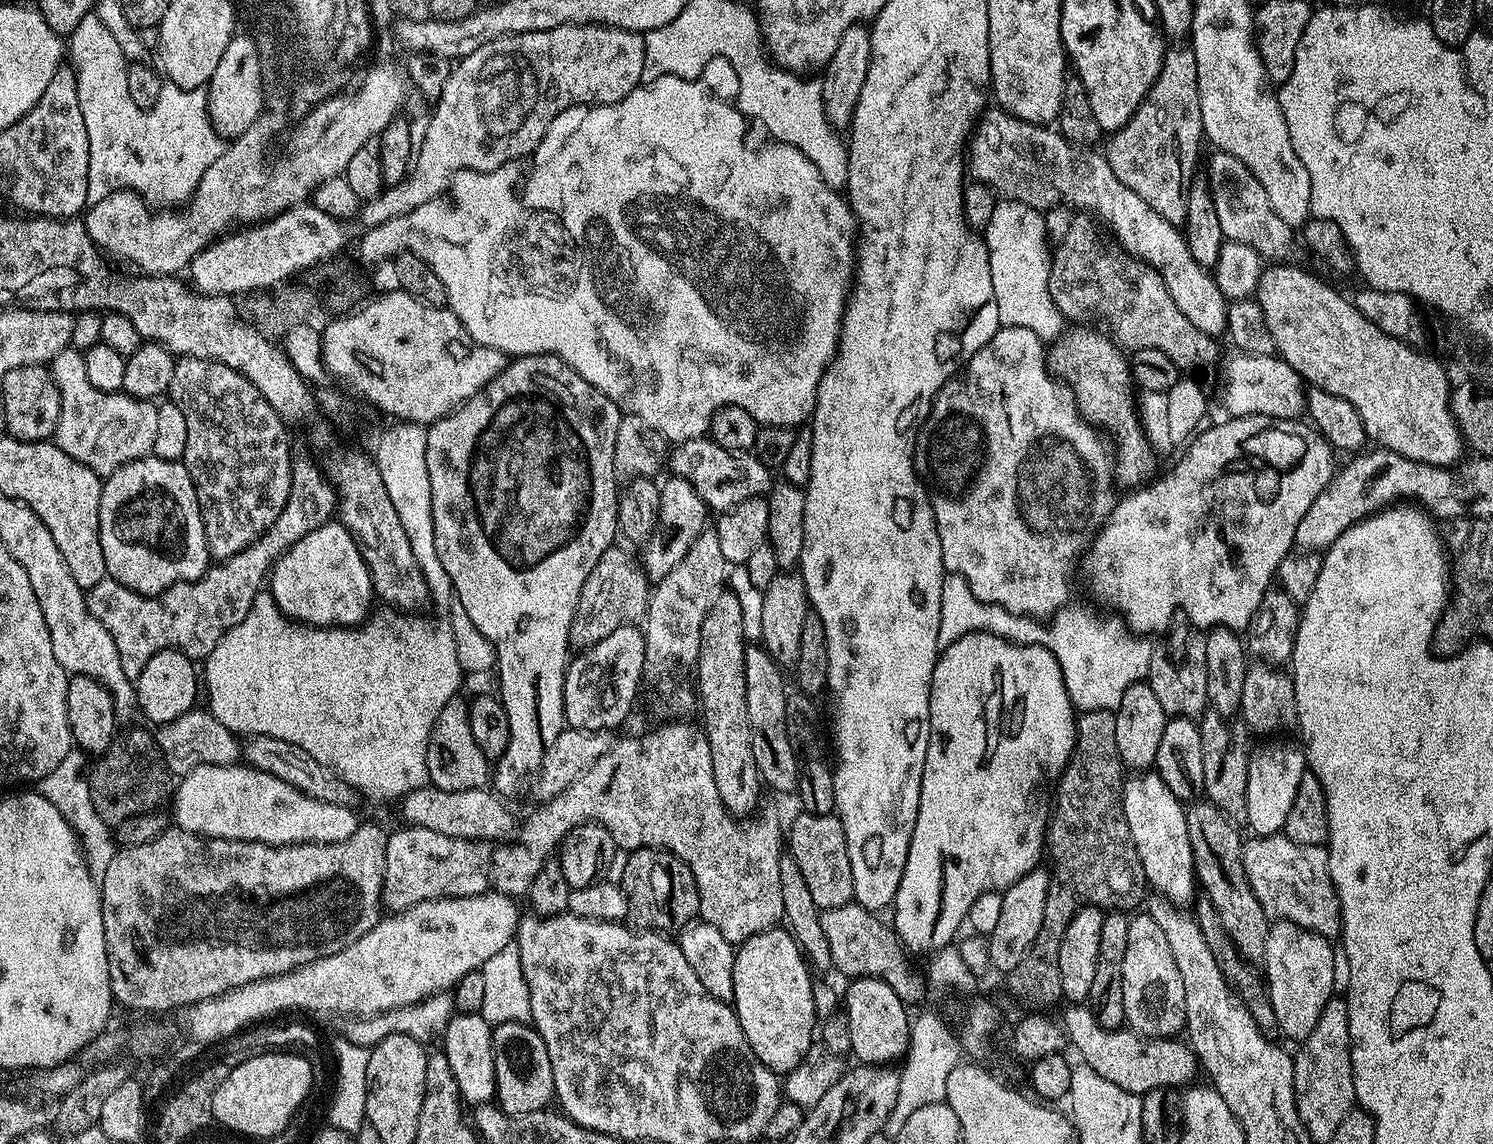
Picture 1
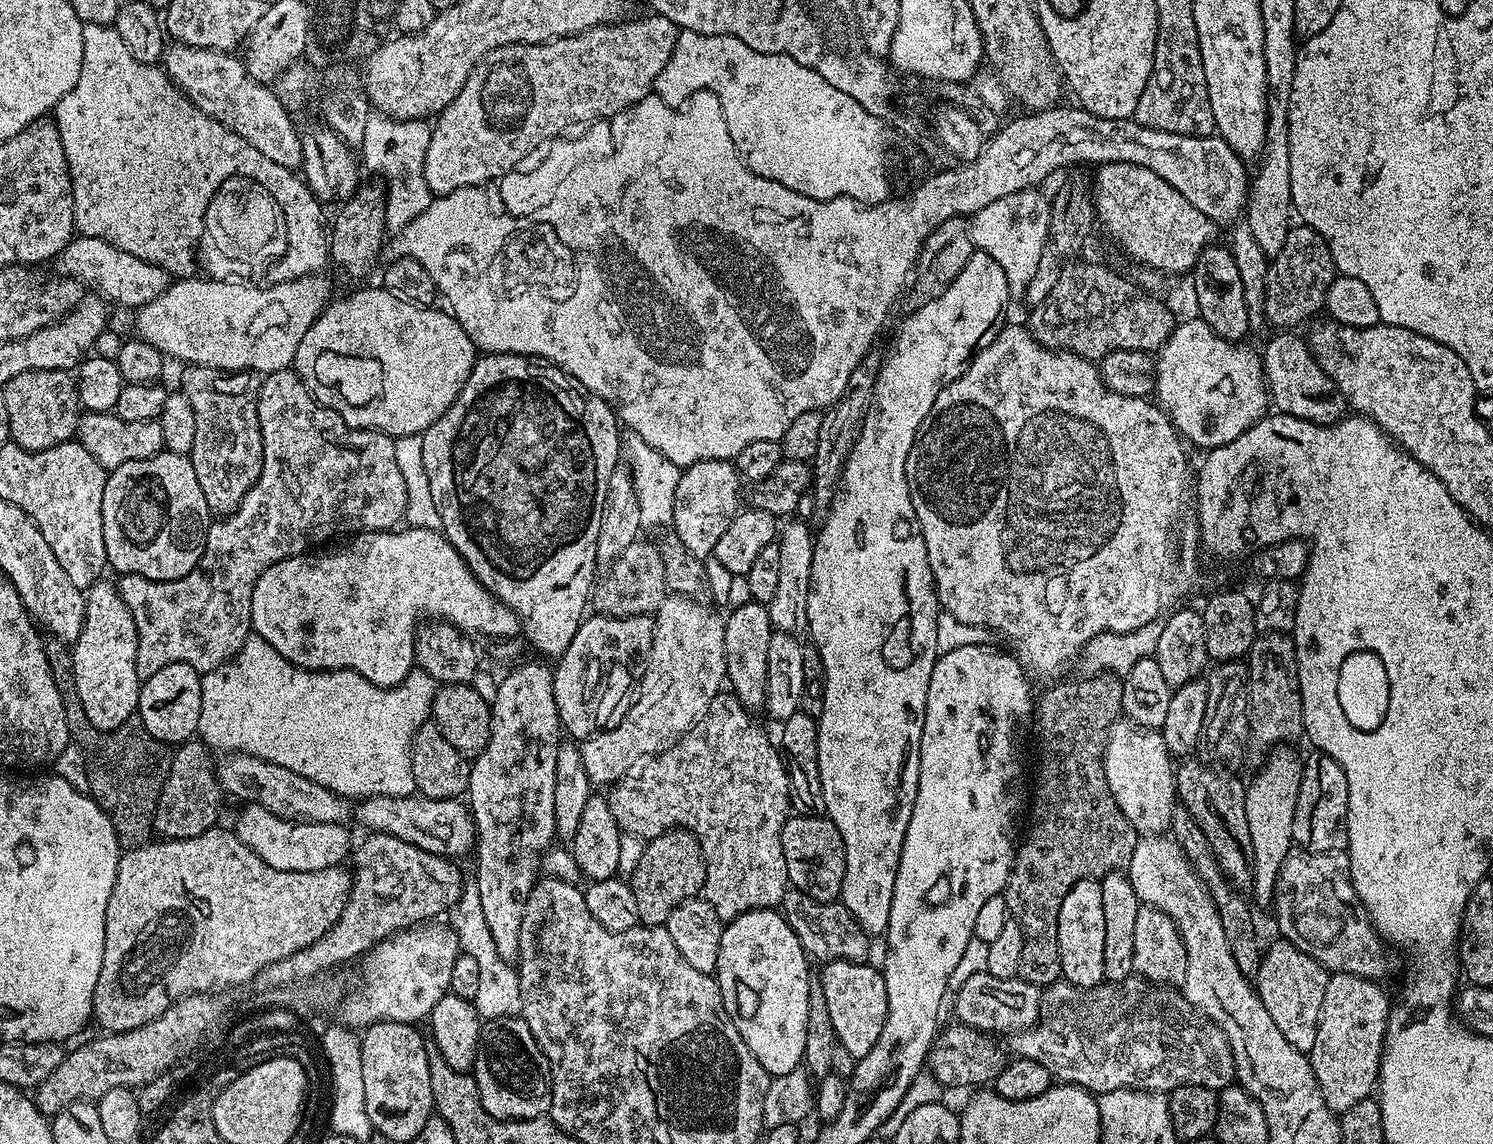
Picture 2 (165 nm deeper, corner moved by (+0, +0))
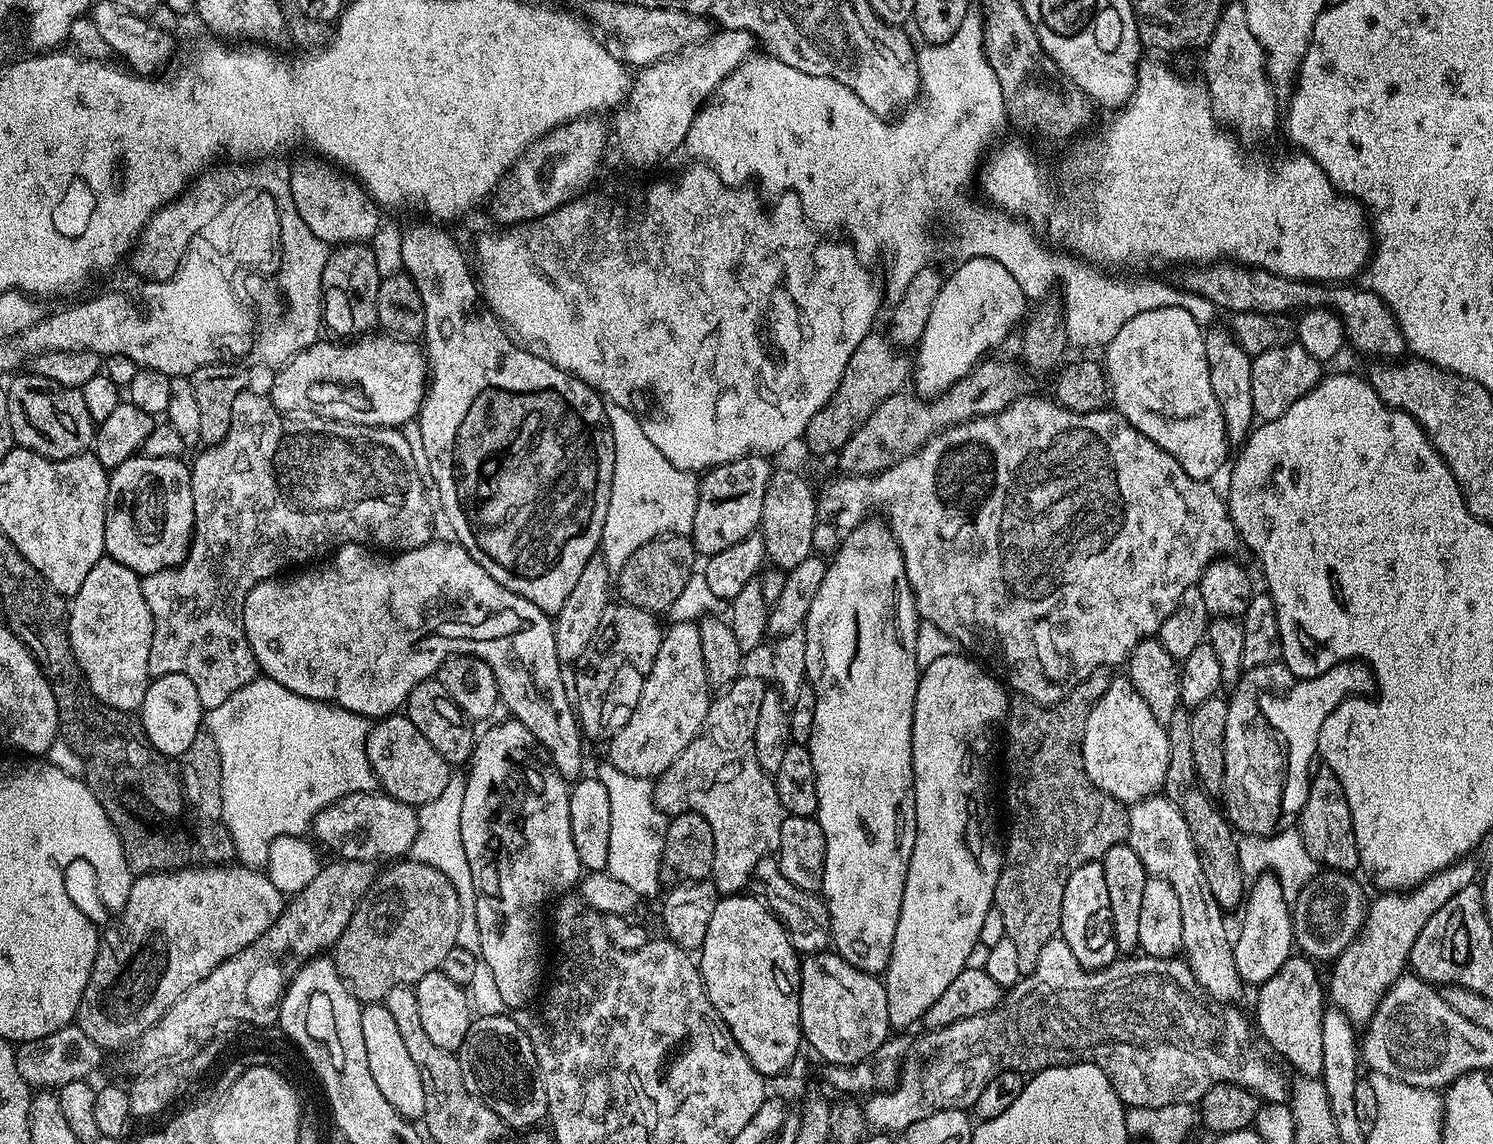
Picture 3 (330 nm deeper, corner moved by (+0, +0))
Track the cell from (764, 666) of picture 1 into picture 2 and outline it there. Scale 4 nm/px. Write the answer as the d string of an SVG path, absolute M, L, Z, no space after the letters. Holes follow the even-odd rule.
M752 599L749 604L743 604L737 608L731 609L727 613L724 622L724 645L726 646L726 684L732 695L742 702L742 706L749 710L763 709L766 702L766 674L768 667L766 662L770 655L770 638L774 629L772 619L768 613L767 604L760 604Z

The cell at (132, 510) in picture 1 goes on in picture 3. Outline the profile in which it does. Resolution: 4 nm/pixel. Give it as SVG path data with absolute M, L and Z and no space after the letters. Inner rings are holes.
M135 454L111 469L104 527L104 551L111 559L138 574L161 572L182 563L188 554L188 547L192 545L192 534L196 527L192 474L189 465L184 462L180 458L150 458Z

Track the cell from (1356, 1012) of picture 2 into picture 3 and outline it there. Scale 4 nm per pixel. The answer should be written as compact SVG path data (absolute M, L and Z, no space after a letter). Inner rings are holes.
M1465 858L1455 866L1439 873L1435 878L1417 887L1414 894L1403 895L1385 891L1366 908L1362 935L1346 951L1337 956L1332 968L1332 981L1327 981L1326 992L1331 1003L1339 1008L1353 1026L1367 1025L1378 1010L1382 998L1390 986L1405 971L1404 963L1410 960L1410 953L1422 926L1447 900L1454 898L1458 890L1477 879L1476 864L1472 858Z

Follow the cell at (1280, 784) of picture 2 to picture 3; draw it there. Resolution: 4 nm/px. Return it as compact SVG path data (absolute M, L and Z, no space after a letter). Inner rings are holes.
M1272 874L1257 875L1251 881L1250 891L1242 904L1244 910L1244 925L1240 928L1240 937L1235 937L1232 953L1236 962L1236 969L1240 977L1248 986L1259 986L1279 970L1288 961L1288 957L1294 952L1294 912L1290 902L1283 896L1283 888Z

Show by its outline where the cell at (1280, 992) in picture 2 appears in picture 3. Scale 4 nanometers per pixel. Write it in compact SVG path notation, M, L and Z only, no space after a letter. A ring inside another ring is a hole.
M1293 954L1267 982L1259 985L1260 1005L1256 1010L1263 1032L1268 1035L1270 1043L1275 1044L1280 1052L1297 1068L1297 1073L1312 1074L1322 1069L1322 1022L1326 1011L1326 988L1323 983L1316 985L1320 976L1316 973L1317 965L1310 962L1303 954Z

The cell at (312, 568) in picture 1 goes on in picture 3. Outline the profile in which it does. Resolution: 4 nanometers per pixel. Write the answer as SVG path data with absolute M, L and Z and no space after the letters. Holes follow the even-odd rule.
M433 538L417 548L397 551L398 554L393 560L388 556L379 556L376 552L379 551L363 544L343 544L321 563L325 563L321 568L309 567L307 570L297 571L300 572L297 576L285 575L283 578L263 580L260 584L254 585L246 598L244 629L246 638L252 647L252 657L255 658L259 671L267 679L278 681L282 686L286 686L286 690L294 690L294 694L302 694L304 698L339 704L341 708L350 709L360 716L385 718L403 709L407 705L408 695L412 693L414 686L435 677L438 666L446 657L477 656L482 662L486 662L486 666L490 666L490 670L494 670L496 690L502 704L512 711L509 713L515 719L520 720L522 726L526 726L526 730L530 730L530 734L534 734L534 738L538 738L541 748L544 749L548 759L556 768L556 773L565 782L575 782L581 779L585 771L583 768L586 737L580 730L579 720L576 719L576 709L573 697L570 695L569 685L568 688L564 685L564 676L560 673L562 665L556 649L556 630L549 613L534 606L534 602L514 594L506 586L494 582L494 578L490 578L490 574L486 574L486 570L482 570L482 566L478 566L478 562L474 562L474 558L470 558L470 554L458 542Z

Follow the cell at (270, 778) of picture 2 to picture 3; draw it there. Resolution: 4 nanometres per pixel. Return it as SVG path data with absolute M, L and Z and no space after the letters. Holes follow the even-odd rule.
M383 791L355 792L326 805L312 821L311 831L316 832L315 839L321 845L324 843L326 847L341 852L345 861L368 862L373 859L371 856L400 858L412 850L418 827L415 812L413 805L403 804Z

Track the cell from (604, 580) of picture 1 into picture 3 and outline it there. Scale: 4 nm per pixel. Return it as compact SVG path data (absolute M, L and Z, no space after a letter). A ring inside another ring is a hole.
M669 532L663 536L656 536L650 542L638 546L634 554L622 566L618 574L620 580L619 599L626 604L632 604L653 614L667 613L669 606L682 594L686 582L697 571L696 560L698 553L687 535L679 532Z

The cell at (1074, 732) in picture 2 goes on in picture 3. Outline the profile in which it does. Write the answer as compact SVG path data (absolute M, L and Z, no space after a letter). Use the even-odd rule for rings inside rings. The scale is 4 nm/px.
M1107 667L1093 668L1087 673L1085 678L1077 679L1076 685L1069 690L1056 704L1036 704L1027 698L1016 698L1011 701L1006 717L1006 732L1008 728L1008 808L1012 811L1012 829L1008 832L1008 845L1002 848L1002 863L1000 866L1000 877L994 890L994 908L998 913L998 924L1005 936L1014 942L1015 950L1018 954L1018 970L1022 974L1027 974L1036 969L1042 948L1060 931L1060 919L1062 918L1062 894L1066 894L1066 882L1070 882L1070 874L1078 870L1078 866L1095 864L1103 861L1106 850L1110 850L1116 844L1123 844L1128 839L1128 813L1129 809L1120 801L1115 800L1110 794L1106 794L1086 774L1086 766L1082 758L1082 742L1084 741L1084 731L1090 710L1102 698L1102 694L1110 686L1114 676Z

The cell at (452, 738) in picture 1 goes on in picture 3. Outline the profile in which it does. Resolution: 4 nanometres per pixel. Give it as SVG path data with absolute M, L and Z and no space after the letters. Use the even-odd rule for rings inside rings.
M393 714L379 721L380 724L368 733L368 747L373 769L382 785L383 791L401 800L403 804L419 806L432 804L448 788L448 772L450 766L426 742L426 734L410 722L406 714ZM384 784L384 785L383 785Z

